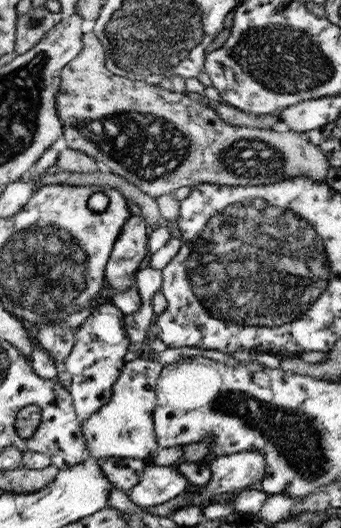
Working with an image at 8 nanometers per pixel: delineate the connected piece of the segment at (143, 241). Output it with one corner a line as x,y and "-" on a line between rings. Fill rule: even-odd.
132,214
121,229
107,270
109,286
117,292
125,292
135,286
135,272
139,272
139,264
147,256
148,229
143,216

